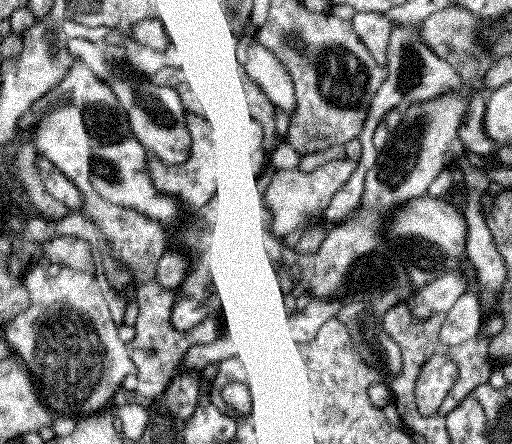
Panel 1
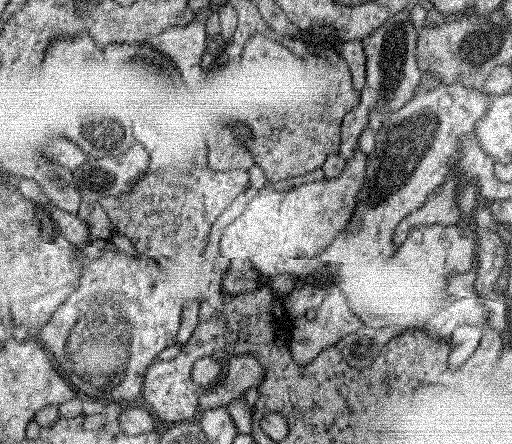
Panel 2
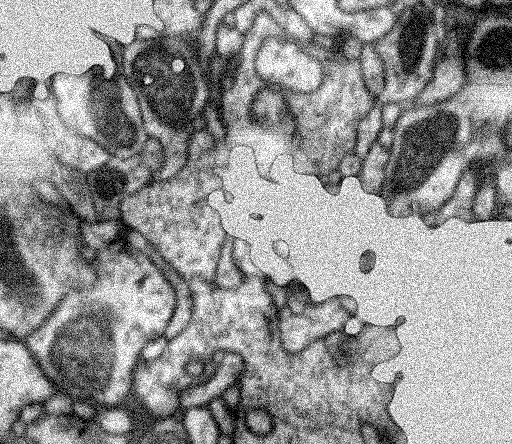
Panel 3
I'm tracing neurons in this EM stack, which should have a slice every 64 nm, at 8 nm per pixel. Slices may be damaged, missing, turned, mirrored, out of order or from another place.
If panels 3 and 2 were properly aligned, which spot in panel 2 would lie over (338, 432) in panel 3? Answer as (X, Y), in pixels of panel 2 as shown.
(353, 434)

